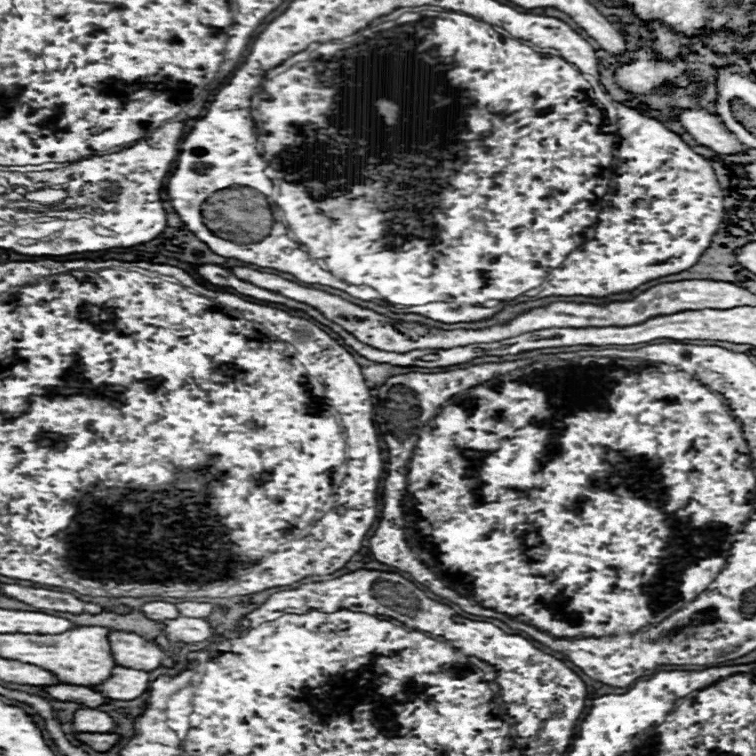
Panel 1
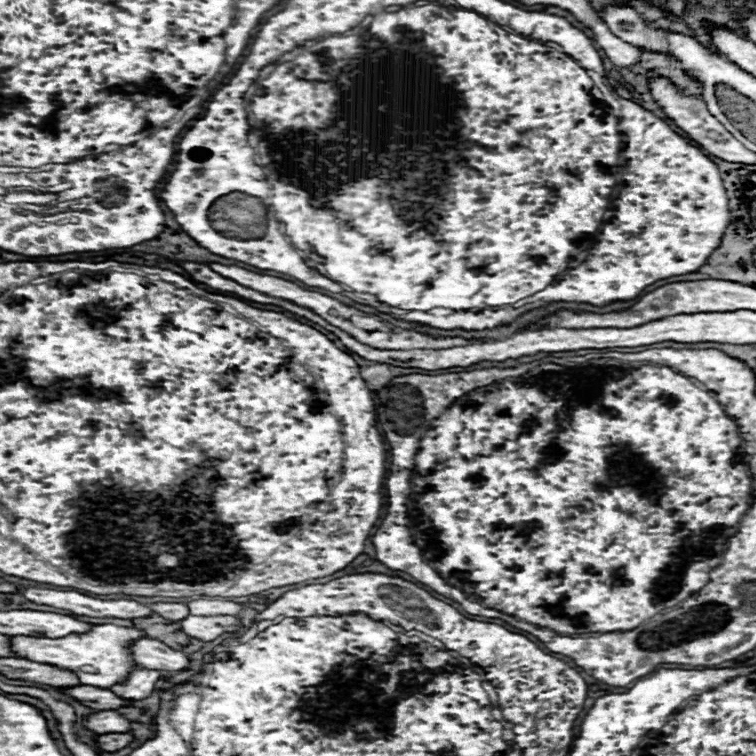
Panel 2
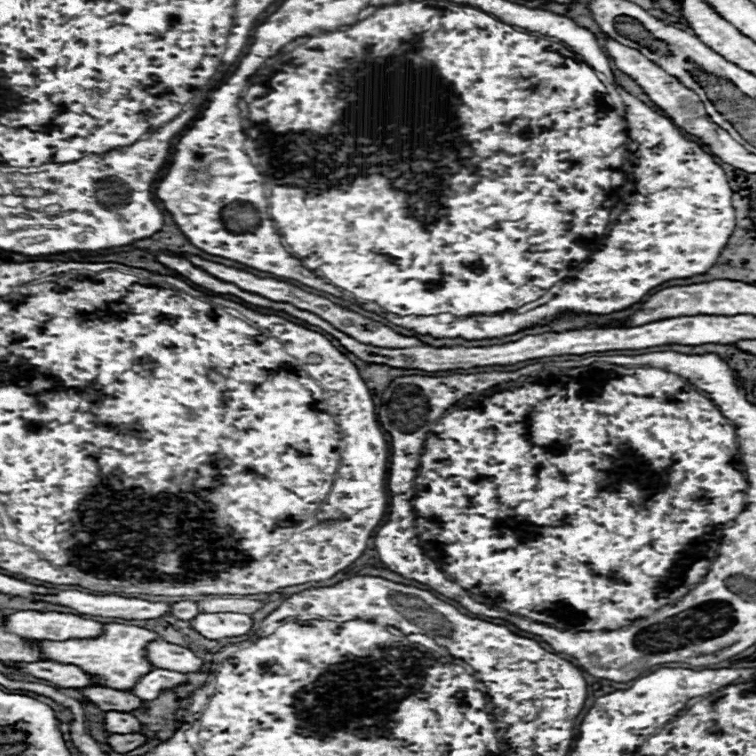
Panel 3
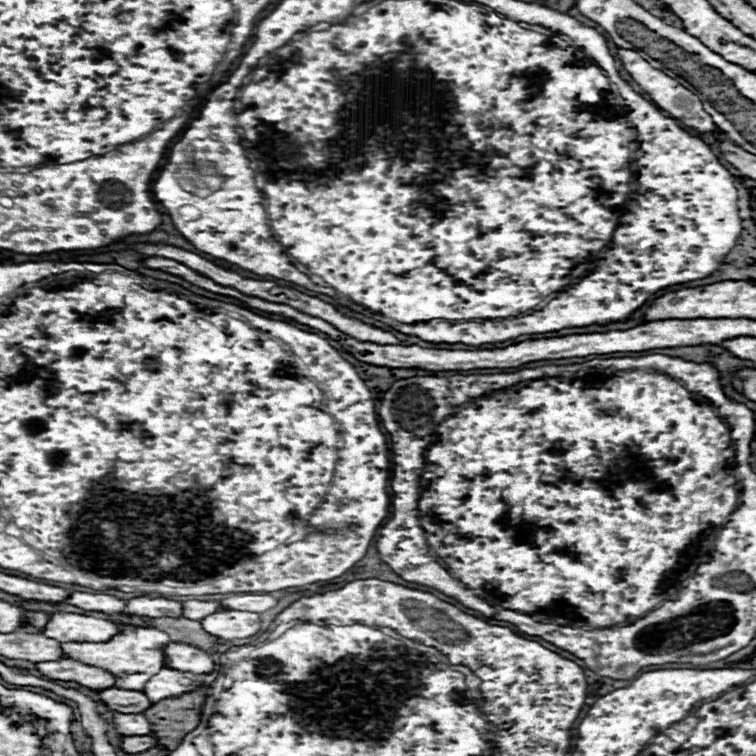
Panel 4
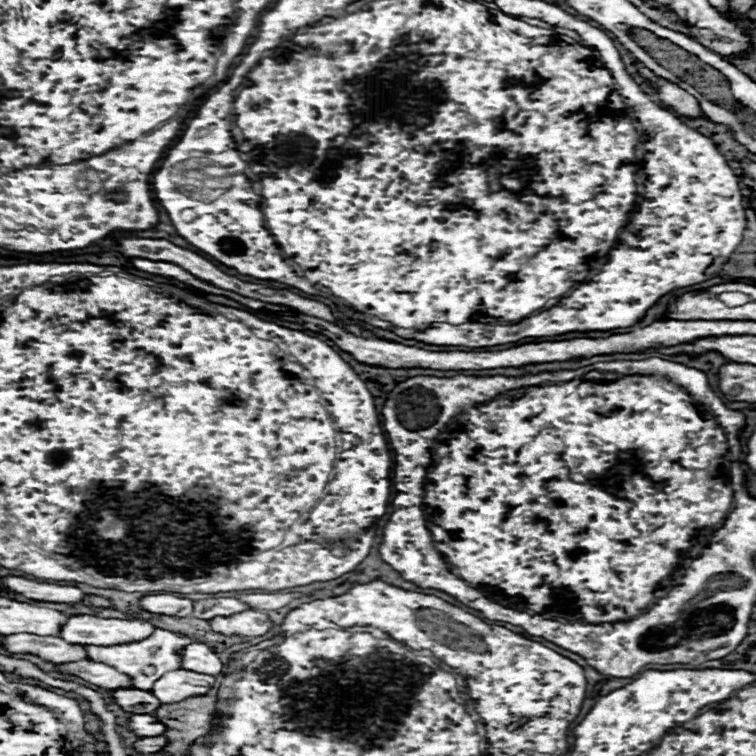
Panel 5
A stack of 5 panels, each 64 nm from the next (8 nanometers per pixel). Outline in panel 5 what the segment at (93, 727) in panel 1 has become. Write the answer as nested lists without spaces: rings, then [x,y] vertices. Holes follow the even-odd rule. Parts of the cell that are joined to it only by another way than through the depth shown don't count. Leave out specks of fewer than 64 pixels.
[[[134,714],[130,718],[130,730],[138,736],[162,736],[166,732],[166,726],[150,714]]]

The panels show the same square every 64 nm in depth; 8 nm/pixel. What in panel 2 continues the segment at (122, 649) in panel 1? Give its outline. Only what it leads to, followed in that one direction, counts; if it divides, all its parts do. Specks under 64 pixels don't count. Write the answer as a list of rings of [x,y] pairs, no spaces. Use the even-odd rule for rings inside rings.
[[[144,638],[134,646],[134,658],[140,668],[180,672],[190,668],[190,658],[182,650],[174,650],[160,640]]]

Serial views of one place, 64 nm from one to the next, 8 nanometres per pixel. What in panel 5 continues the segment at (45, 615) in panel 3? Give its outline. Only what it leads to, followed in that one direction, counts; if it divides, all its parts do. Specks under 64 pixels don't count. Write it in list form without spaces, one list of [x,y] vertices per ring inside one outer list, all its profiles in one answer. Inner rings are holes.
[[[72,616],[62,628],[62,638],[72,644],[130,644],[130,640],[144,640],[156,626],[146,620],[118,620],[96,616]]]

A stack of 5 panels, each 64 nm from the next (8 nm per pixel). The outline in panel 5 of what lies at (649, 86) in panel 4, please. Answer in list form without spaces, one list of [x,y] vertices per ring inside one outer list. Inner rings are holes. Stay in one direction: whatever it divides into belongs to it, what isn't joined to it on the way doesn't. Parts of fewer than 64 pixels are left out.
[[[644,66],[640,68],[640,76],[642,76],[644,80],[648,80],[648,82],[660,86],[658,98],[664,102],[664,106],[672,108],[676,114],[690,116],[690,118],[702,114],[702,110],[700,110],[700,106],[698,106],[696,98],[690,96],[686,90],[682,90],[682,88],[678,88],[676,84],[664,80],[664,78],[660,78],[660,76],[656,76],[654,72],[650,72],[650,70],[644,68]]]

